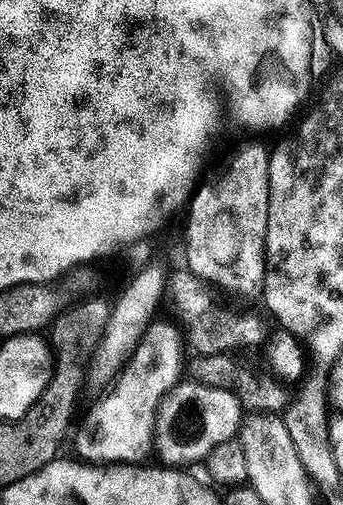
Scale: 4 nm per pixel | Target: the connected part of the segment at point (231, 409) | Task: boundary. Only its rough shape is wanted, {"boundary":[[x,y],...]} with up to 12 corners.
{"boundary":[[179,380],[158,405],[163,466],[205,462],[235,440],[244,408],[230,390]]}

